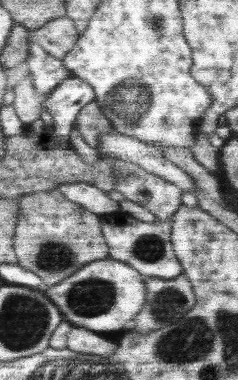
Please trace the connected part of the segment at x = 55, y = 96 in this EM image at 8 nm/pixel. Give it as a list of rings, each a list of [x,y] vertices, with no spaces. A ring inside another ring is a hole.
[[[70,76],[57,88],[53,88],[51,94],[41,101],[42,108],[47,109],[54,120],[53,126],[43,137],[48,145],[56,148],[68,142],[67,150],[71,149],[70,133],[73,122],[80,110],[93,101],[93,88],[76,77]]]

